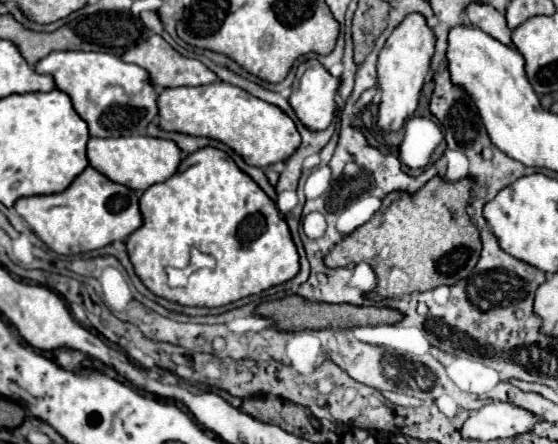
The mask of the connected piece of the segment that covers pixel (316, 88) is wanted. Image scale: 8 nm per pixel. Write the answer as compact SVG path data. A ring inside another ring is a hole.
M306 60L298 66L288 98L296 118L308 130L324 130L330 126L336 110L336 90L340 80L330 76L318 60Z

